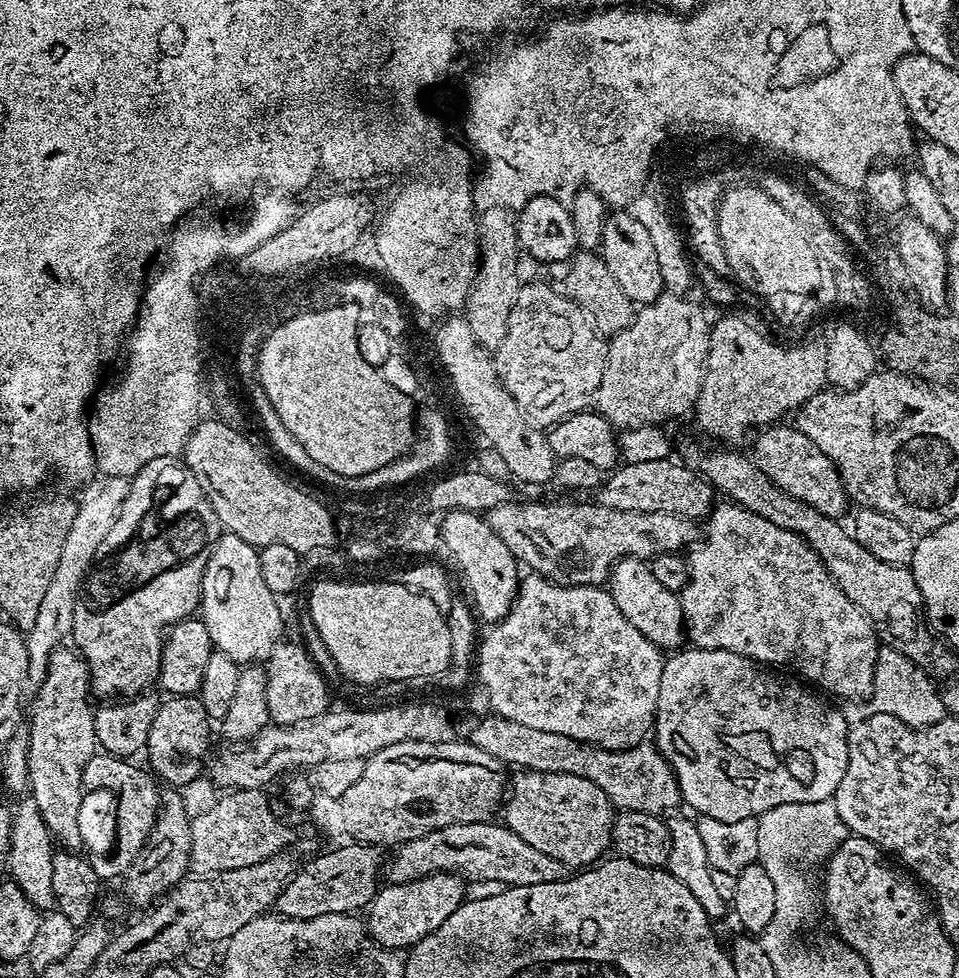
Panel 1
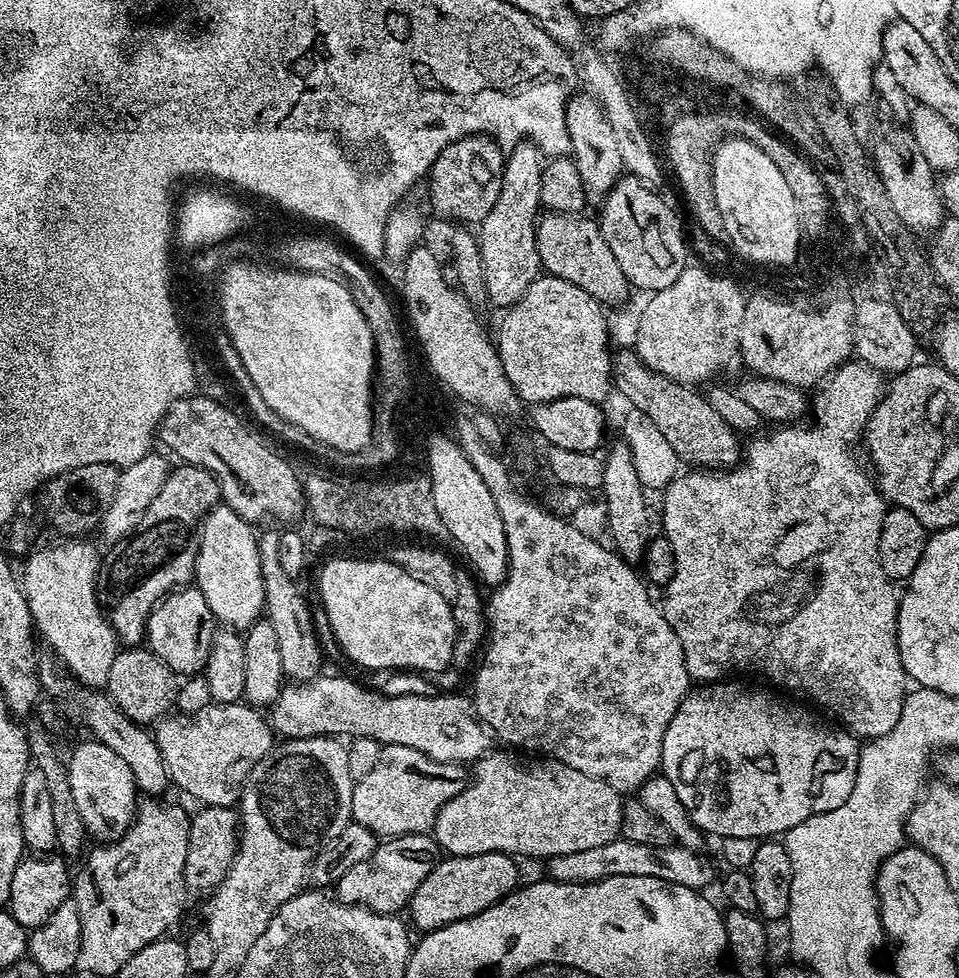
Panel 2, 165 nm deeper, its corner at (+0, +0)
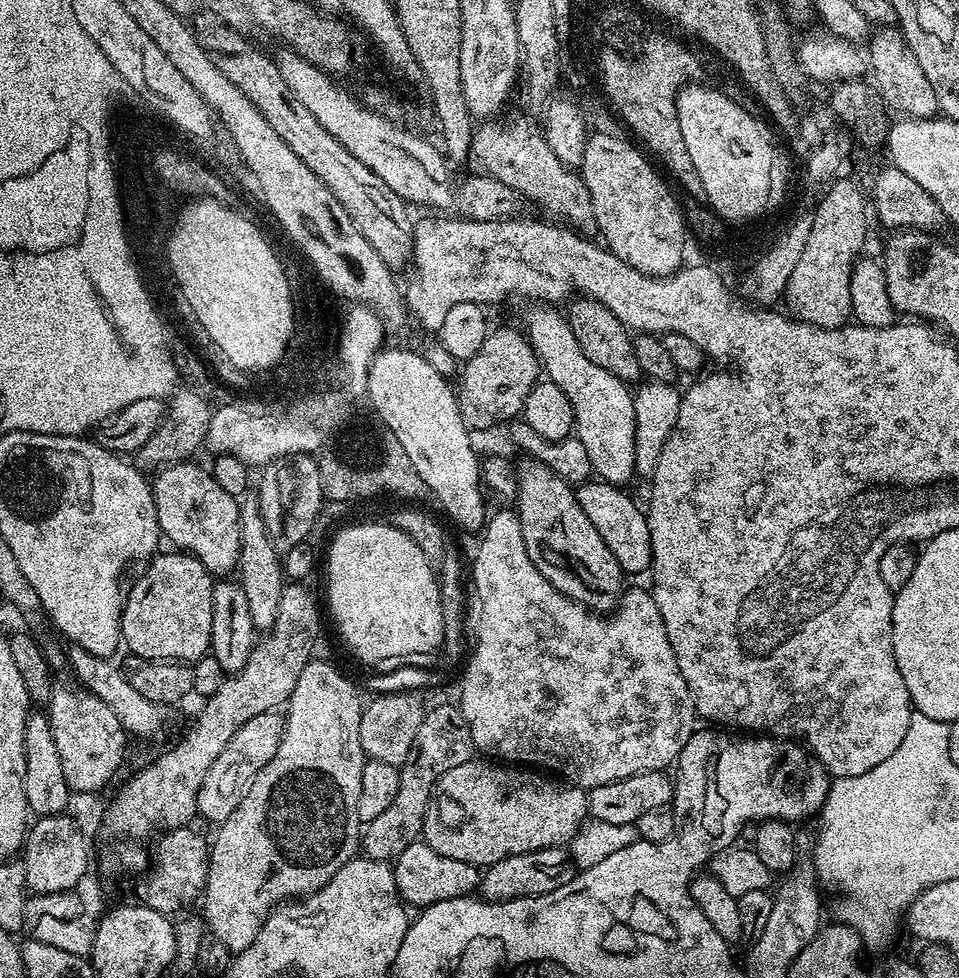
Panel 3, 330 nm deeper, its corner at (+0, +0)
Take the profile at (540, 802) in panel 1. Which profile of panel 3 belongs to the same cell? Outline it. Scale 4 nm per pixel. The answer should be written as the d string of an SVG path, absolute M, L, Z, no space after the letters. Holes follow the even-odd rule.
M473 758L446 771L437 781L422 840L446 858L490 866L511 856L540 854L543 848L567 845L587 816L585 789L536 770Z

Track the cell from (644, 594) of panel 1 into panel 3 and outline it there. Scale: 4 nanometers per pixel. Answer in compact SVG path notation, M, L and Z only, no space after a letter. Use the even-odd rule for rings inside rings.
M532 306L528 312L528 330L526 329L526 337L528 343L532 345L532 351L535 352L539 367L542 369L543 375L547 379L554 382L554 386L558 386L558 390L562 390L562 394L566 394L566 398L570 402L570 406L574 410L574 418L576 423L574 425L574 434L582 442L582 446L586 446L586 454L590 457L590 466L593 473L599 479L604 480L607 484L615 484L617 486L627 485L627 480L631 476L637 475L636 470L636 446L635 446L635 434L637 424L635 422L635 398L633 396L633 389L629 387L625 381L618 379L614 374L610 374L610 370L602 370L602 366L594 366L594 362L590 362L590 358L586 358L586 354L582 354L582 346L578 346L578 338L574 338L574 330L570 330L567 319L563 315L560 316L555 312L555 307L552 306Z

